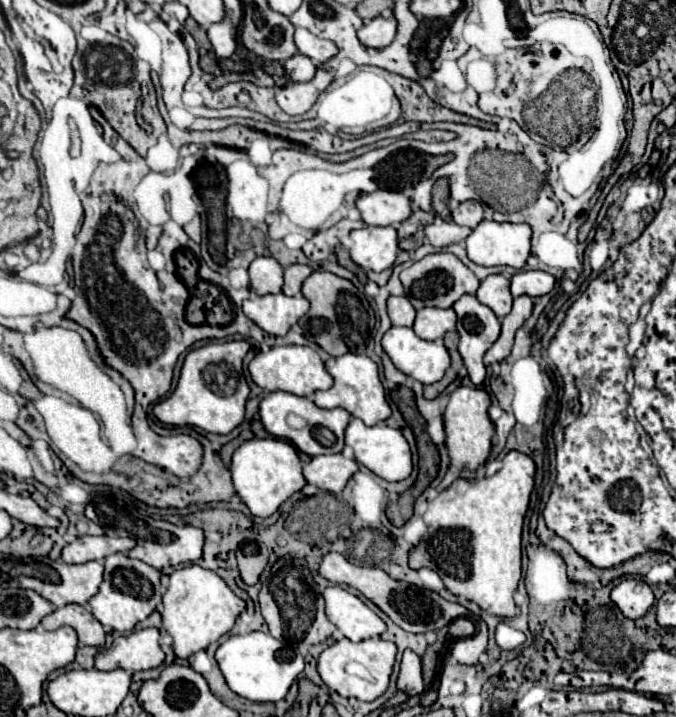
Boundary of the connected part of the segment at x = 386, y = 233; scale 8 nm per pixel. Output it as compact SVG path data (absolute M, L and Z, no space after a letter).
M364 227L350 233L350 255L364 271L384 271L398 255L398 235L394 227Z

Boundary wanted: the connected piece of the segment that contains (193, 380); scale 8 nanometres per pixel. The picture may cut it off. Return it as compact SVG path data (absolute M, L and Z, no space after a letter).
M246 341L210 343L186 355L176 389L166 401L154 405L152 413L166 425L192 425L208 433L230 433L244 419L250 387L244 379L242 359L250 351Z

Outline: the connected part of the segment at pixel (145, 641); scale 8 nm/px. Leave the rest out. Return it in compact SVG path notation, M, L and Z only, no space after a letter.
M158 629L132 631L114 639L108 649L96 653L94 667L98 671L124 669L126 673L136 673L144 669L156 669L164 663L164 651L158 645Z

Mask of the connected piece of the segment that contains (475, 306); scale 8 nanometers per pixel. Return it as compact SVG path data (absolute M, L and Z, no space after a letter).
M462 295L454 303L458 315L458 351L468 369L468 377L474 385L482 385L486 379L486 367L482 363L484 353L500 335L500 321L490 307L480 303L476 295Z

